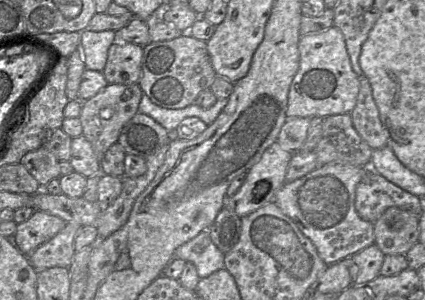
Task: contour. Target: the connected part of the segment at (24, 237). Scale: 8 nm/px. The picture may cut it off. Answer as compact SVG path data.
M35 210L25 222L17 225L16 247L26 256L57 235L67 224L58 216Z

